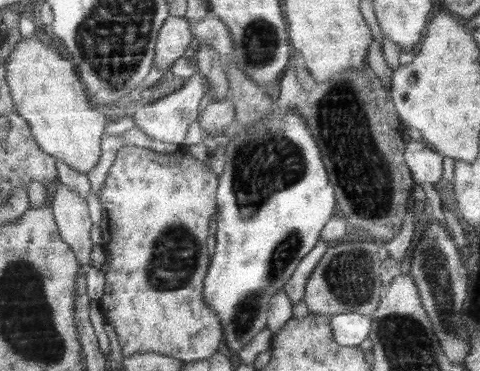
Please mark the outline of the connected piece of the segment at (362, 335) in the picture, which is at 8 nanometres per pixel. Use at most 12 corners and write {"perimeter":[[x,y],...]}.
{"perimeter":[[336,315],[337,341],[360,346],[373,334],[373,316]]}

